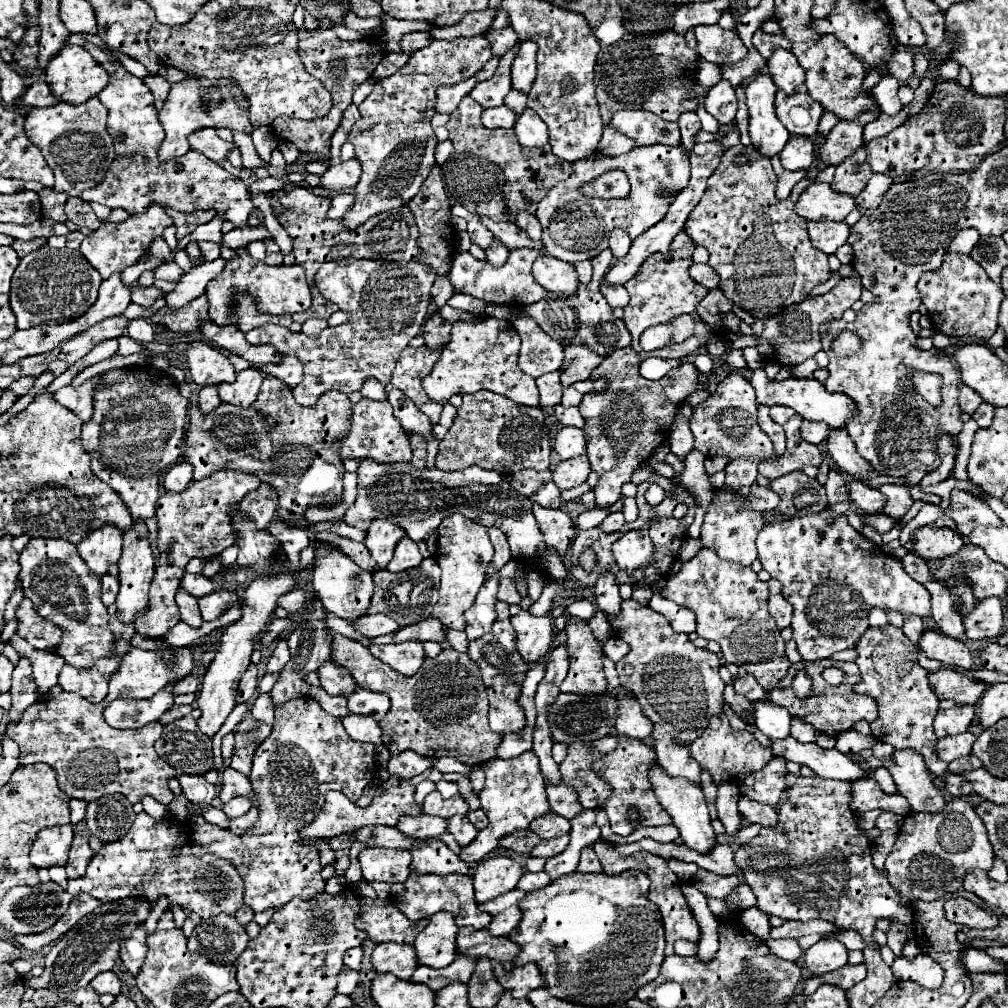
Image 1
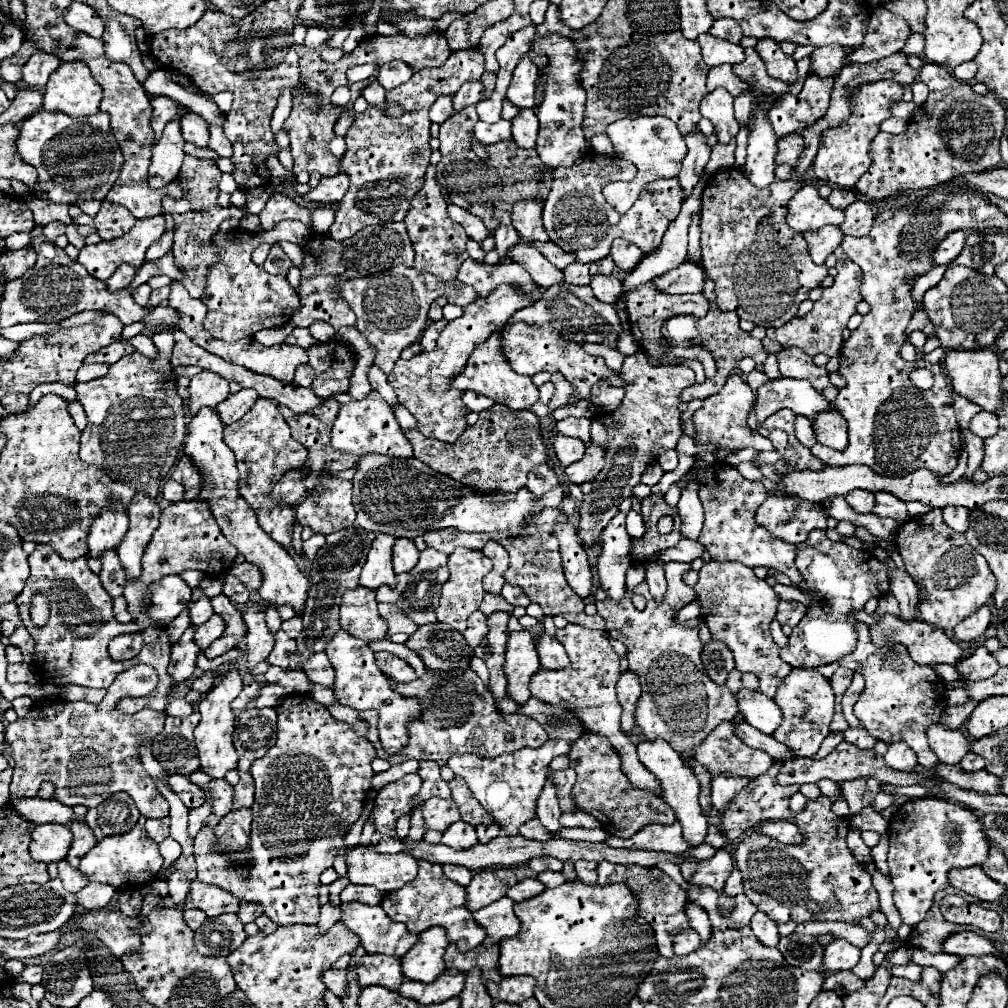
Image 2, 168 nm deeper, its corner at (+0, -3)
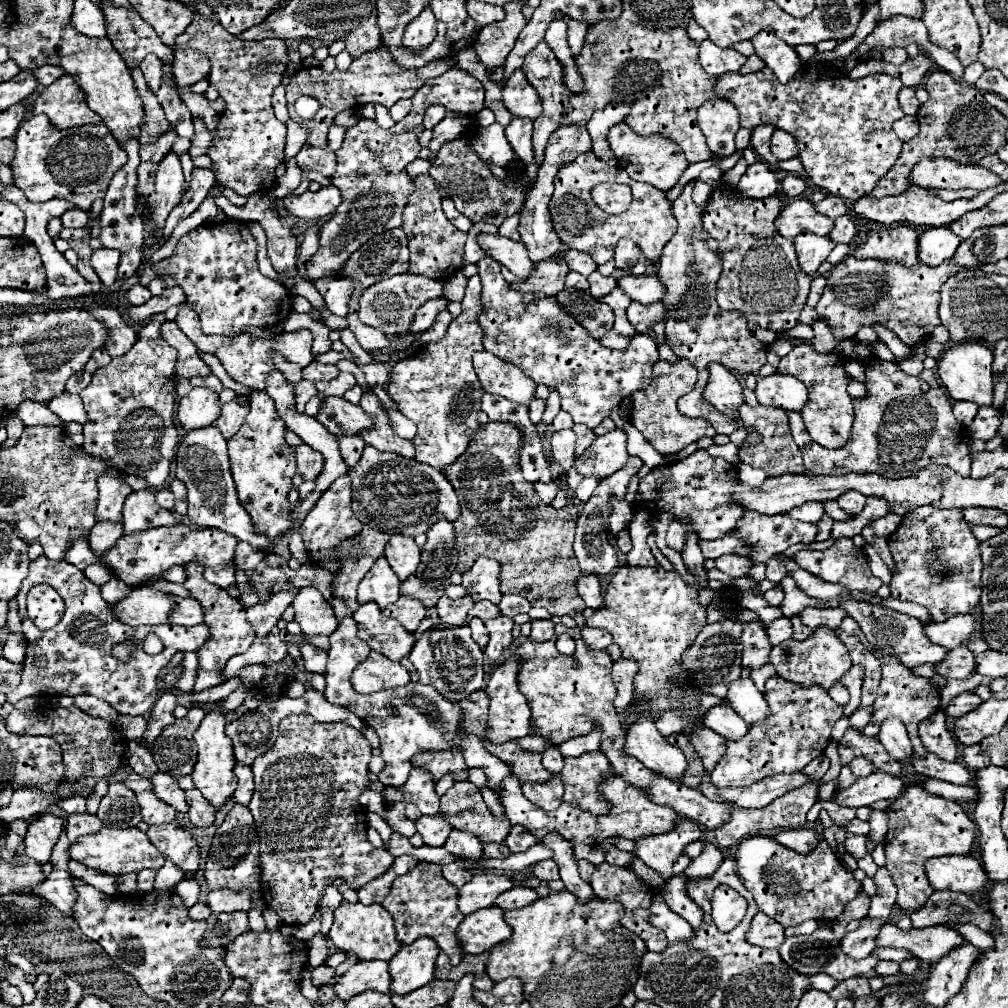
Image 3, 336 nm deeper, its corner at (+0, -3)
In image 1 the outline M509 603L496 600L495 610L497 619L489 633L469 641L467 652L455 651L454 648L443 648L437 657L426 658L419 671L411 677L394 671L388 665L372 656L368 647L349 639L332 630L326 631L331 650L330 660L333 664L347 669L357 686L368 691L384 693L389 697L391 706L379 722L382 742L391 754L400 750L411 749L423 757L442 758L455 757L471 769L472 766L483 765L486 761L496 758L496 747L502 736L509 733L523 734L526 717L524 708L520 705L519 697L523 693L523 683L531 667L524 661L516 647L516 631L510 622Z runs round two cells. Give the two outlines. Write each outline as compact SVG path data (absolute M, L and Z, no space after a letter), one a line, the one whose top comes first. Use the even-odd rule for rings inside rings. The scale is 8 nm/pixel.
M496 600L495 610L497 619L489 633L469 641L468 657L480 668L481 677L486 686L489 702L489 727L493 733L504 736L509 733L523 734L526 717L524 708L520 705L519 697L523 693L523 683L531 667L524 661L516 647L516 631L510 622L509 603Z
M332 630L326 631L333 664L347 669L357 686L384 693L391 706L379 722L382 742L391 754L411 749L423 757L455 757L471 769L496 758L496 747L502 736L489 727L489 702L480 668L467 652L443 648L437 657L426 658L419 671L411 677L394 671L372 656L368 647Z

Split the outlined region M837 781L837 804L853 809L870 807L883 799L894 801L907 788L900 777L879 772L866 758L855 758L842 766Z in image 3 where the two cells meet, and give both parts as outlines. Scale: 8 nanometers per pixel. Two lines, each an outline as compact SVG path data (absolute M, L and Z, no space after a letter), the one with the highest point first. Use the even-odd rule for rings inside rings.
M855 758L849 761L849 764L842 766L840 775L837 778L837 789L846 789L852 786L856 780L870 776L874 770L874 765L866 758Z
M874 770L870 776L856 780L852 786L839 789L837 804L856 809L870 807L878 800L894 801L906 791L907 784L900 777Z

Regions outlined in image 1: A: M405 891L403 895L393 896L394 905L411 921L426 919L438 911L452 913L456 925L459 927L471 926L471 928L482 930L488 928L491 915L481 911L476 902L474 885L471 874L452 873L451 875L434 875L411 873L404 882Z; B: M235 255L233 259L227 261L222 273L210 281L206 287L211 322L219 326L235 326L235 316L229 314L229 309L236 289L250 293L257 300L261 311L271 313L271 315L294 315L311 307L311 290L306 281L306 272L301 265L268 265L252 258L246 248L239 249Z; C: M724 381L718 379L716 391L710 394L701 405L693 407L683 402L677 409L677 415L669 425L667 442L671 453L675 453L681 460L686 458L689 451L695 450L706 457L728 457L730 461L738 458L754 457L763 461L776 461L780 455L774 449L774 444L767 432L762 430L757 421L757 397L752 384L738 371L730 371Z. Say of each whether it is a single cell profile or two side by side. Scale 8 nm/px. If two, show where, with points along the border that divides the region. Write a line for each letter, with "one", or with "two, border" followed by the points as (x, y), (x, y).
A: one
B: one
C: two, border (695, 408), (688, 421), (688, 426), (693, 436), (693, 449)

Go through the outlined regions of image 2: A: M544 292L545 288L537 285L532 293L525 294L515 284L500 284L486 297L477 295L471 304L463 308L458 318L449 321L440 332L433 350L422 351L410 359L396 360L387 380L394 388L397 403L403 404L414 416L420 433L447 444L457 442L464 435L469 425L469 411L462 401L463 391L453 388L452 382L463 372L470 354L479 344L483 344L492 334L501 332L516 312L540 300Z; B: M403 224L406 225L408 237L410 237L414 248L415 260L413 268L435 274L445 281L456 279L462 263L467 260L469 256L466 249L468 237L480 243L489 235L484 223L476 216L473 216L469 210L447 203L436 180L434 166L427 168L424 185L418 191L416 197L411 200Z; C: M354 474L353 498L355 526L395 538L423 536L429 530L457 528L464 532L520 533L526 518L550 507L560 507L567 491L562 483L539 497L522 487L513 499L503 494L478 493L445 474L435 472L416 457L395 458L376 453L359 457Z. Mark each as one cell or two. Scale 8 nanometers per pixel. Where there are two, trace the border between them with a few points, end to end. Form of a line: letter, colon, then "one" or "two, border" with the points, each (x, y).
A: one
B: two, border (448, 203), (446, 213), (469, 236)
C: one

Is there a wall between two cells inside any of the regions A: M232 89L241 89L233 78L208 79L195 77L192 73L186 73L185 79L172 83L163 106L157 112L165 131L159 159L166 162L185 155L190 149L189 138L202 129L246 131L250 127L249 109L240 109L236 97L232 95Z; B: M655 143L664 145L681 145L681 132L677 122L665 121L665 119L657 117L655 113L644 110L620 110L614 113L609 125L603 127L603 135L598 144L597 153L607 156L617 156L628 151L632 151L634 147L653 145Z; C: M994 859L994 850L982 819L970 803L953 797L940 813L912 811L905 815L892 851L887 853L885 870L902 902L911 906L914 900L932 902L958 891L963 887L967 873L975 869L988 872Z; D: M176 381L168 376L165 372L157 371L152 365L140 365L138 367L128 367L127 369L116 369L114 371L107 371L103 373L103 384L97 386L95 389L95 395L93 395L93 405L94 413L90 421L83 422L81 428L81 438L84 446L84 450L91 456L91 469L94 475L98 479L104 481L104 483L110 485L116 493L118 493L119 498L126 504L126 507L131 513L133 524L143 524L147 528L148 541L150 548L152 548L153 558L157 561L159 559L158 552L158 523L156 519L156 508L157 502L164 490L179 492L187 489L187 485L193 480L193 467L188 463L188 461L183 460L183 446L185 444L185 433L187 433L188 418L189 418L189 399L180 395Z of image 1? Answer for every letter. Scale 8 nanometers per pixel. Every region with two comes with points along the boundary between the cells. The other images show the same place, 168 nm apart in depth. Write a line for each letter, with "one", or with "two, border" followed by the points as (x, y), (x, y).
A: one
B: two, border (609, 124), (632, 138), (637, 145)
C: one
D: two, border (181, 459), (172, 465), (161, 477), (162, 489)

